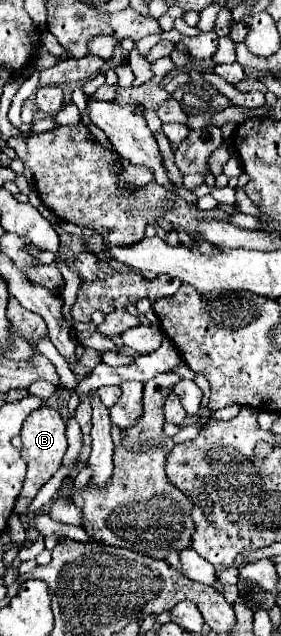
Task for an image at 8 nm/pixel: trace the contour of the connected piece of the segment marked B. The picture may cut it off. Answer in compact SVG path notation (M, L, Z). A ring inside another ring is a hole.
M42 407L34 413L30 413L22 425L20 431L22 437L22 459L28 463L28 473L26 473L26 481L24 481L24 489L22 489L22 497L36 497L36 493L40 491L40 487L58 471L58 467L62 465L62 457L66 453L66 423L60 415L58 409L54 407Z

